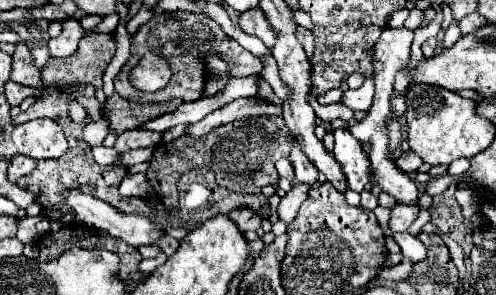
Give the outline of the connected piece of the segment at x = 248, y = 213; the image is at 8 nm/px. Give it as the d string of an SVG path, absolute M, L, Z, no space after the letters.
M237 209L228 214L242 232L256 231L261 227L261 219L251 209Z

